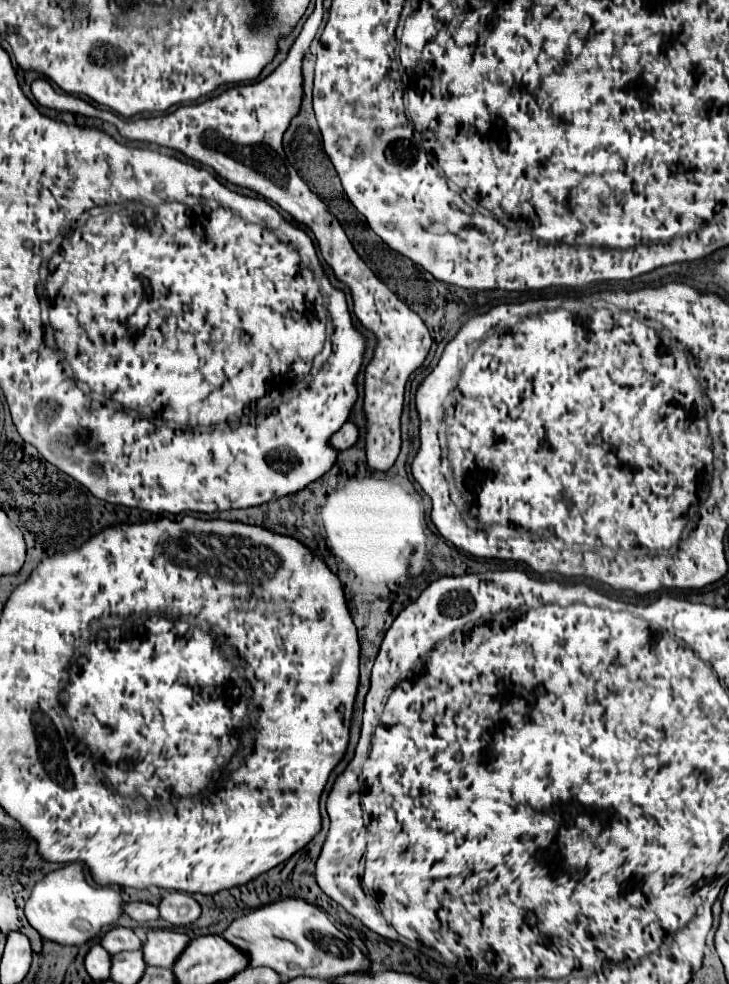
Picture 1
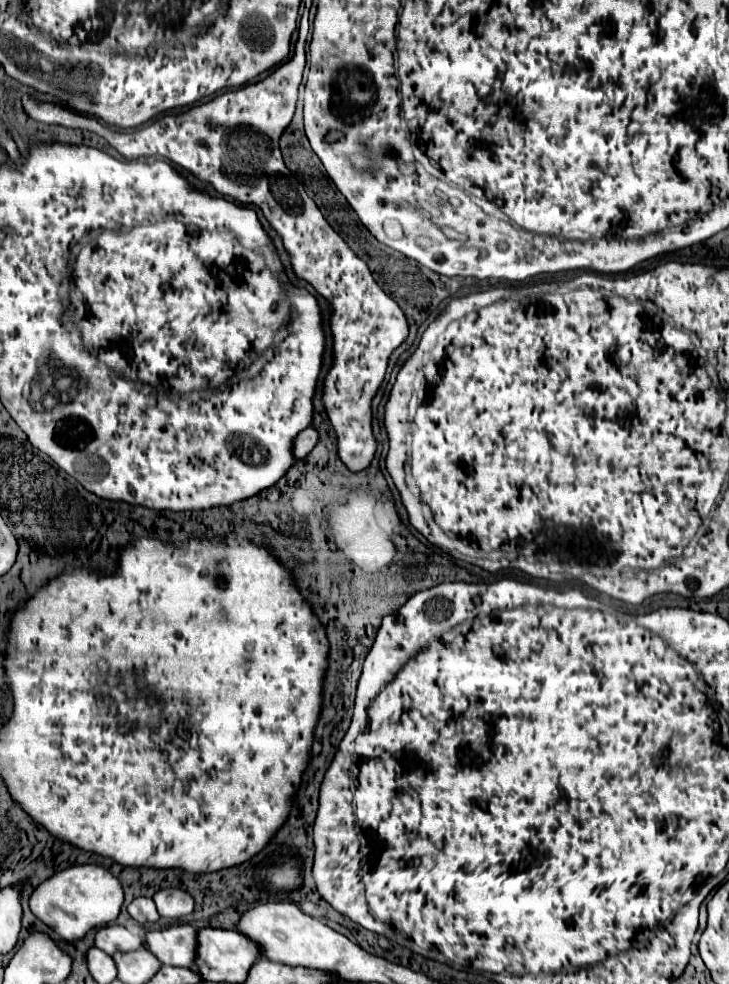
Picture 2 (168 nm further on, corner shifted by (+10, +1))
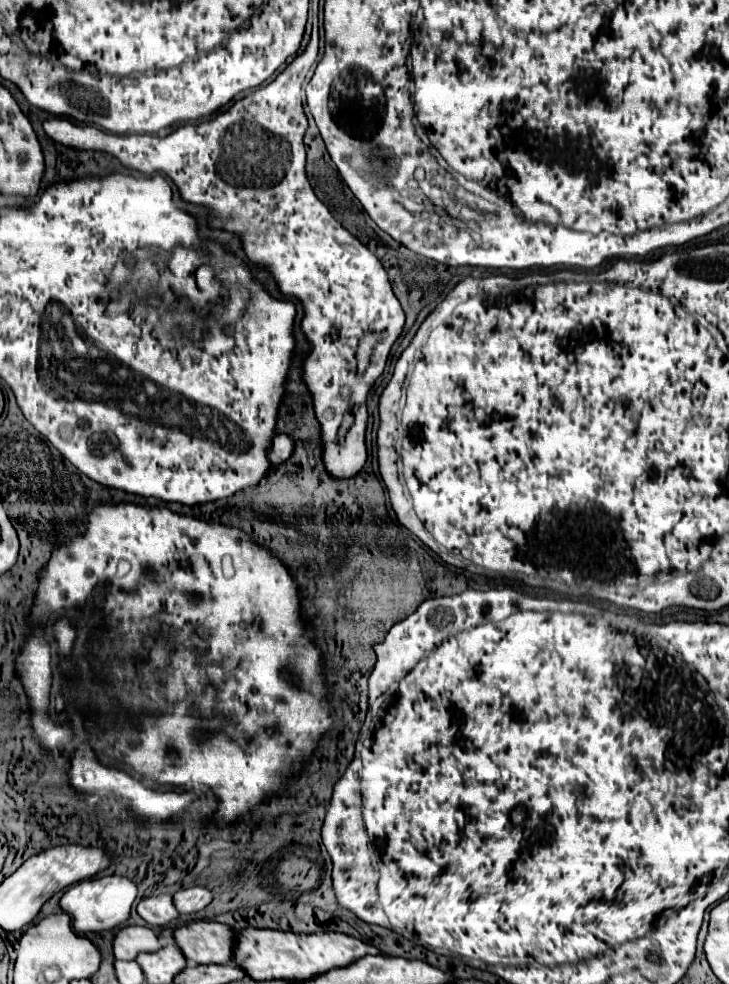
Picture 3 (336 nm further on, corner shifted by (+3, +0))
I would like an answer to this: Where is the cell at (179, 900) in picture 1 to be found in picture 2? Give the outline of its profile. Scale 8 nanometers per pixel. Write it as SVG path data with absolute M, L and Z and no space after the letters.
M175 887L157 891L153 899L155 899L159 915L161 917L173 917L173 919L189 915L193 911L193 905L195 905L193 897L187 891L175 889Z

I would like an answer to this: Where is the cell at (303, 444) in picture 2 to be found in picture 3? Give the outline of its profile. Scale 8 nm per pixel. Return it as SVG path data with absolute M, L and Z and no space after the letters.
M278 434L278 436L274 436L274 448L272 448L272 452L270 452L272 464L274 464L274 466L284 464L284 462L294 454L294 446L296 446L296 444L292 444L292 436L288 436L288 434Z

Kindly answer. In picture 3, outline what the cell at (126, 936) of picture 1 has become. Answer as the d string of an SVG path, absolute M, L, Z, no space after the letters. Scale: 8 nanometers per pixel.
M124 926L114 934L114 956L118 960L134 960L140 952L156 952L160 940L152 928L146 926Z

